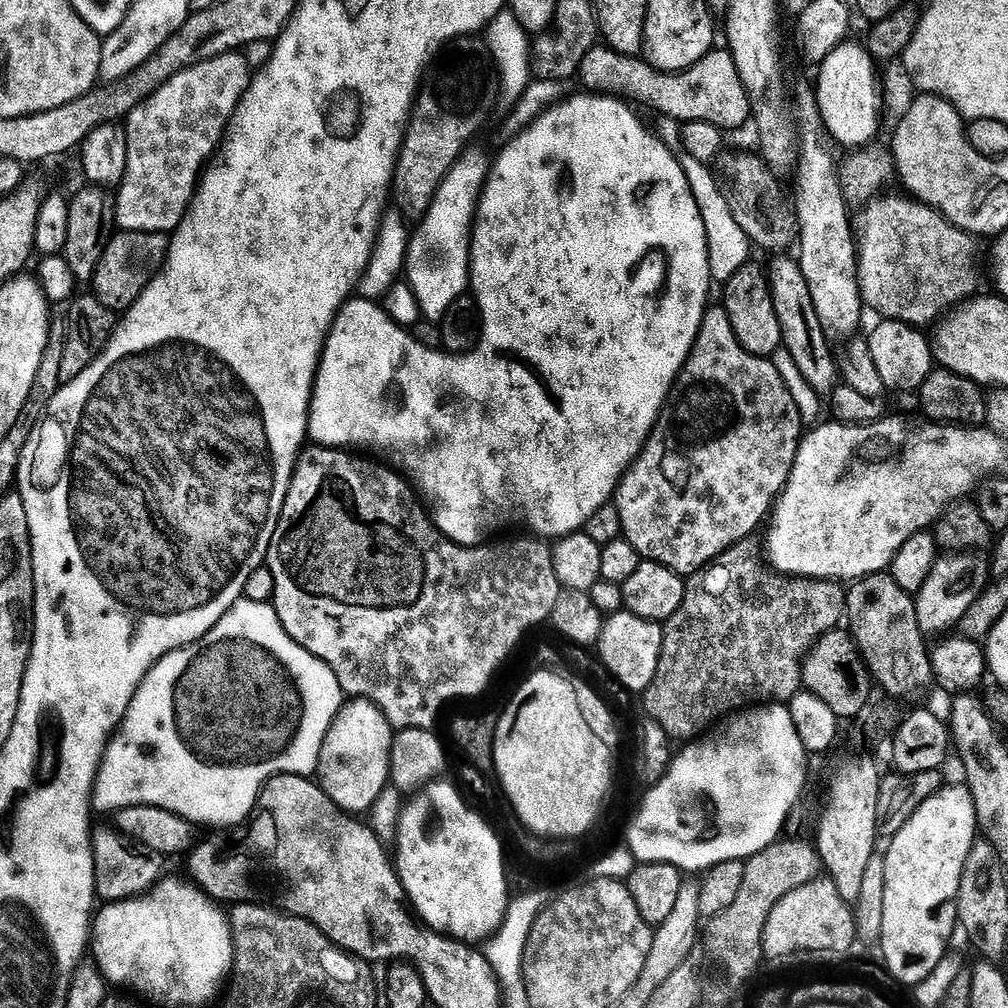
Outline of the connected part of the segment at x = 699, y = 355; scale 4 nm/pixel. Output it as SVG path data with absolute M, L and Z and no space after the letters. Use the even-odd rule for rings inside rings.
M709 307L702 318L698 338L694 342L682 370L676 375L672 393L664 403L664 408L661 410L659 418L656 419L656 425L652 427L652 432L648 435L647 442L644 443L644 449L636 457L631 468L625 472L624 477L620 480L619 488L616 489L614 505L620 515L623 539L627 540L641 558L658 562L662 566L674 570L679 576L685 578L695 576L697 572L707 568L712 561L718 559L727 548L733 548L739 540L749 539L755 533L752 531L763 520L765 523L769 519L778 497L788 484L805 428L806 425L800 420L798 406L794 404L793 395L786 388L782 375L778 374L771 359L747 352L738 342L738 338L734 334L734 326L730 326L730 318L724 307Z

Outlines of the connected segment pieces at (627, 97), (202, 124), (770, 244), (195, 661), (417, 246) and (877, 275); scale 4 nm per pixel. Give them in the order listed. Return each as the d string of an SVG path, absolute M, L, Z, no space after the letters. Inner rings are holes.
M708 52L696 63L696 72L688 68L686 73L688 76L683 76L681 72L660 72L642 58L642 66L626 66L626 82L632 78L642 78L640 84L591 84L587 91L601 96L615 96L633 105L645 104L675 122L706 122L725 133L742 127L747 120L749 123L753 113L750 97L744 89L731 52Z
M239 51L227 52L218 58L210 58L201 64L190 66L174 78L170 78L157 92L128 113L128 149L123 149L122 159L125 162L124 176L115 189L114 204L119 206L120 215L114 218L117 229L125 232L163 232L171 233L184 218L192 202L198 179L205 167L208 154L221 141L226 127L226 117L232 113L244 89L250 83L248 60Z
M732 152L729 156L721 155L714 164L718 179L724 187L724 197L728 200L730 214L744 225L744 233L749 241L760 248L766 248L774 254L784 254L788 247L798 240L798 225L791 203L782 200L780 188L774 174L759 155L748 156L744 152ZM720 171L720 172L719 172Z
M241 598L223 616L204 637L186 647L166 654L146 674L140 689L134 694L128 712L124 715L118 731L108 742L108 749L104 752L104 760L100 764L100 771L96 774L96 786L92 793L91 807L100 812L116 814L120 809L148 805L158 807L164 811L172 812L186 821L201 824L228 824L232 820L232 812L228 807L237 804L243 810L251 810L256 806L260 796L262 777L265 774L283 774L286 776L311 777L319 766L319 751L322 750L324 739L331 728L332 720L346 703L346 697L338 678L334 678L334 670L326 666L310 650L298 646L290 634L282 626L275 607L271 603L259 604L256 600Z
M465 151L438 186L428 213L415 225L416 232L414 228L411 233L406 257L406 283L412 288L425 321L439 322L452 303L469 291L472 225L476 219L476 206L480 203L478 186L484 186L486 179L480 172L480 163L484 160L482 152Z
M880 194L867 201L860 213L854 216L854 239L858 249L858 275L860 278L860 299L864 301L869 309L877 312L877 317L885 320L900 320L904 324L910 324L914 328L927 329L927 324L931 325L937 319L938 312L943 313L954 306L962 304L965 300L977 295L980 284L980 276L976 273L976 244L972 233L963 232L961 228L956 228L949 222L941 212L931 208L929 204L922 204L915 198L904 196L888 196Z

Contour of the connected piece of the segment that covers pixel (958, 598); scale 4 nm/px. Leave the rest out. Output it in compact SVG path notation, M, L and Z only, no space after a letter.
M944 554L937 559L926 582L914 596L920 629L925 634L944 632L947 628L955 629L962 614L974 606L990 580L989 569L980 565L978 557L976 554Z

